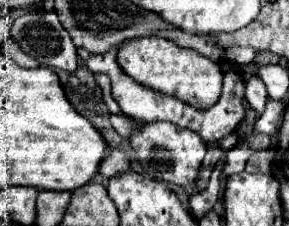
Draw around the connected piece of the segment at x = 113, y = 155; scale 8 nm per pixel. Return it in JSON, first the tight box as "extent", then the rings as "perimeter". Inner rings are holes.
{"extent":[99,148,129,178],"perimeter":[[[109,148],[107,156],[103,158],[101,166],[99,166],[99,172],[107,178],[119,174],[119,172],[125,172],[129,170],[129,156],[123,152],[123,150],[115,150],[115,148]]]}

